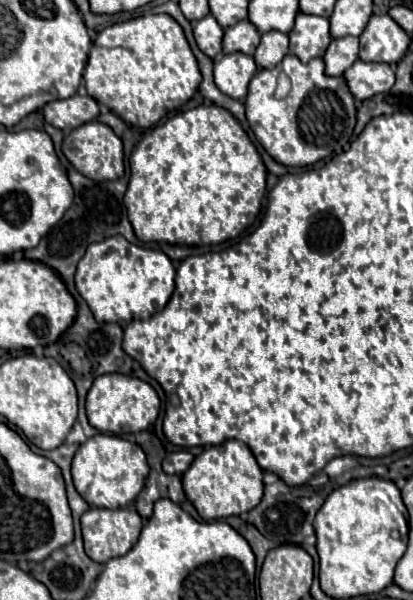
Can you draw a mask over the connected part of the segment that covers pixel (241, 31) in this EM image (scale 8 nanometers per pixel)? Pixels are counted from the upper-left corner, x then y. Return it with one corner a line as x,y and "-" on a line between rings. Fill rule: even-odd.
242,20
230,28
224,30
224,54
232,54
232,52
242,52
242,54
254,54
254,50
258,48
260,42
260,32
258,28
250,22
250,20

